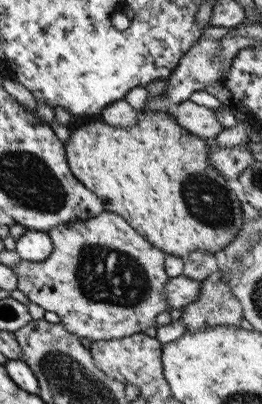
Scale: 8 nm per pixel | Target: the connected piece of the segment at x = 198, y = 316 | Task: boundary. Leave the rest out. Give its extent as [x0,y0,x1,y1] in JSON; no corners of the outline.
[181,278,243,331]

